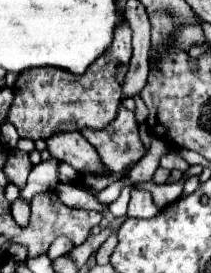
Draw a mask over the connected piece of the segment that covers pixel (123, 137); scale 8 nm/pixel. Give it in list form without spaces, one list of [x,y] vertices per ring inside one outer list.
[[[124,105],[118,107],[116,119],[104,129],[80,129],[84,139],[94,145],[102,163],[110,171],[124,171],[128,165],[144,157],[144,147],[138,139],[138,123],[134,113]]]

